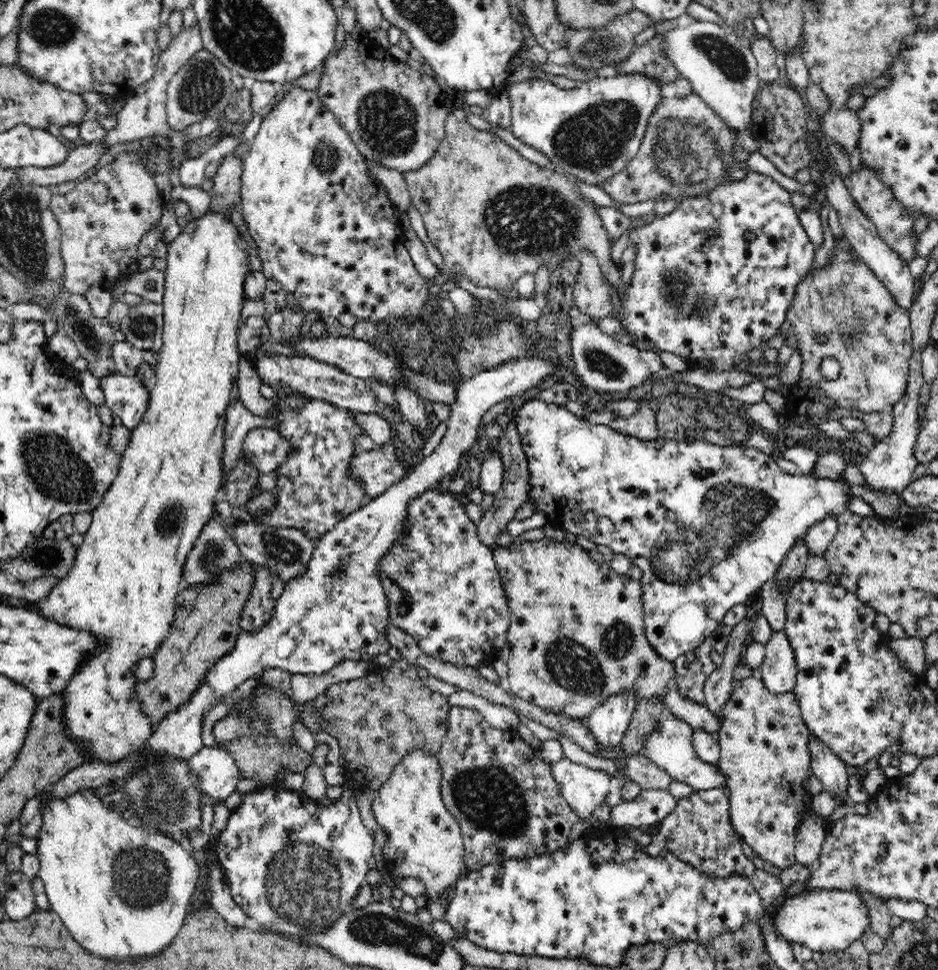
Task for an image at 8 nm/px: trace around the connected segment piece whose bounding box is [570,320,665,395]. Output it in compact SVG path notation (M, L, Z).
M593 320L572 328L570 346L575 370L582 378L582 382L589 389L596 389L607 395L610 392L632 392L645 380L648 380L649 376L665 368L658 353L640 350L616 337L607 336L594 324Z

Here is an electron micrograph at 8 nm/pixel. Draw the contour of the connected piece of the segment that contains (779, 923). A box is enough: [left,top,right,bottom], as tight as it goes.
[771,891,869,952]

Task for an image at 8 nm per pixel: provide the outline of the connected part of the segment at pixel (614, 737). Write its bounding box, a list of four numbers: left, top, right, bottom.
[586,689,637,749]

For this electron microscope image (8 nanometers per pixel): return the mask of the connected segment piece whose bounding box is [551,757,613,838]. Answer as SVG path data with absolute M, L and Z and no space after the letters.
M562 757L559 762L551 764L554 781L558 783L564 801L568 803L572 811L578 815L578 820L570 828L570 837L577 838L581 832L586 832L590 828L590 817L592 812L601 806L613 787L611 776L602 770L592 770L586 766L575 764L566 757Z

